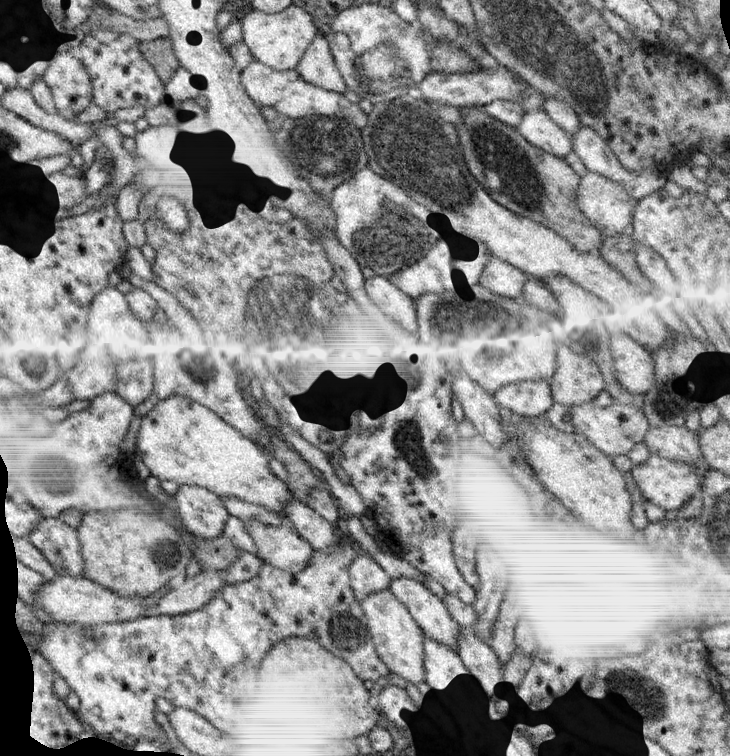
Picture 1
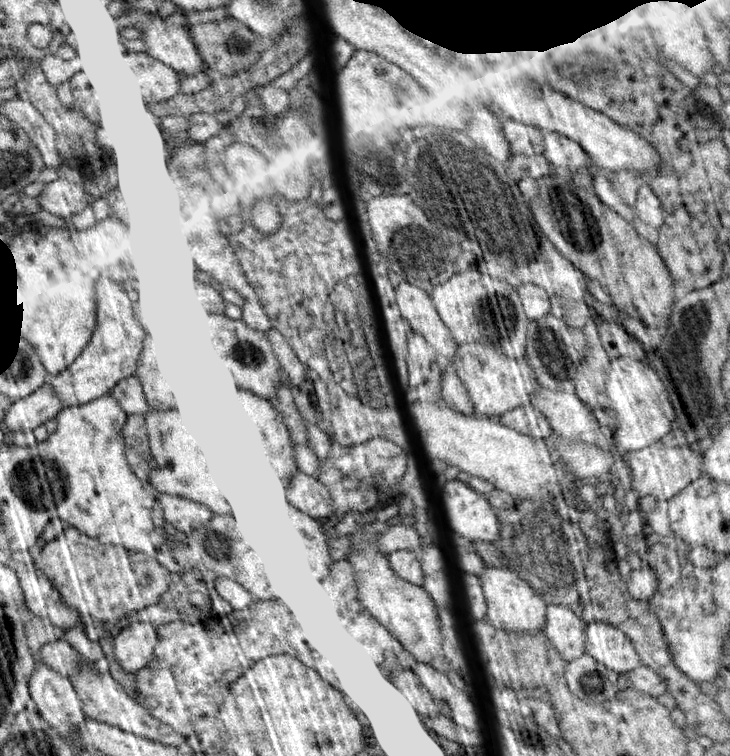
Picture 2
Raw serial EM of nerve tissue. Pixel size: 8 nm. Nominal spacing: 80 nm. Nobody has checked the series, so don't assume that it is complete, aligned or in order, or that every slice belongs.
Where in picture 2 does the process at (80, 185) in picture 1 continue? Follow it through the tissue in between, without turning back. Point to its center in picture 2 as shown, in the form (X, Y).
(63, 199)

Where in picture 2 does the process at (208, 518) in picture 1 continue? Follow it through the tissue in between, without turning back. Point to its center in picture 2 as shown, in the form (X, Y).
(186, 515)

